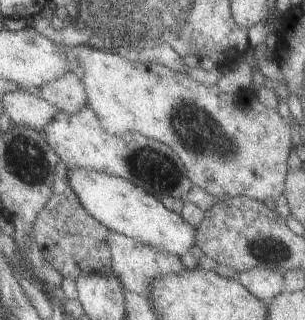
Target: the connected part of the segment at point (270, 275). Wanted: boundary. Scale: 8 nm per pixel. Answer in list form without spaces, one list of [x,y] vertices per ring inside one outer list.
[[[248,269],[236,275],[238,283],[254,297],[268,303],[284,291],[284,273],[272,269]]]

